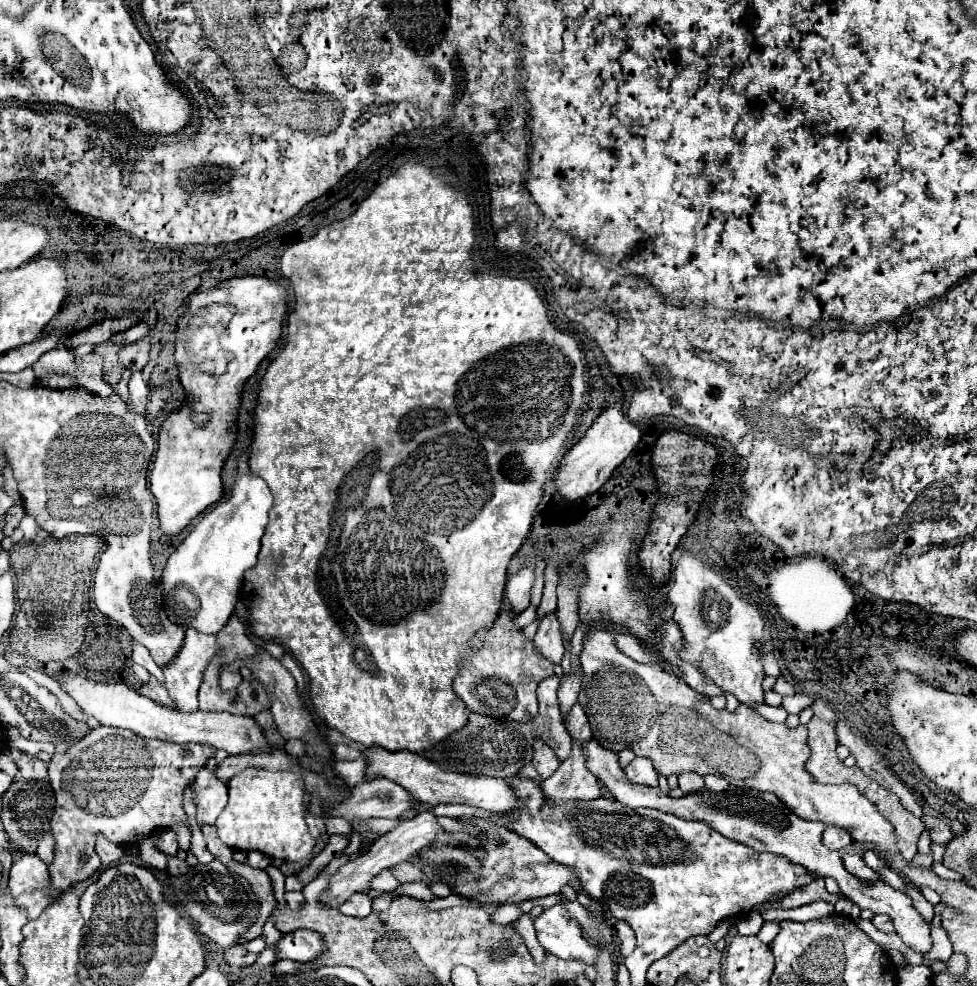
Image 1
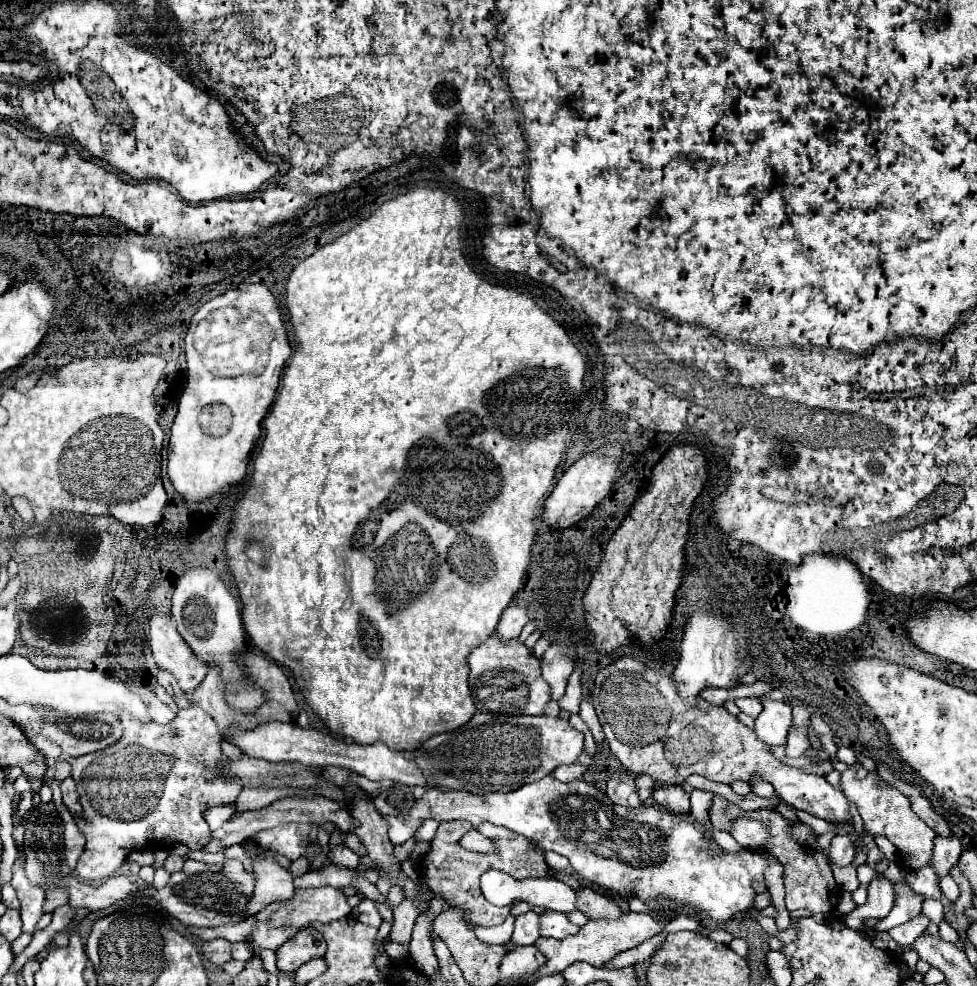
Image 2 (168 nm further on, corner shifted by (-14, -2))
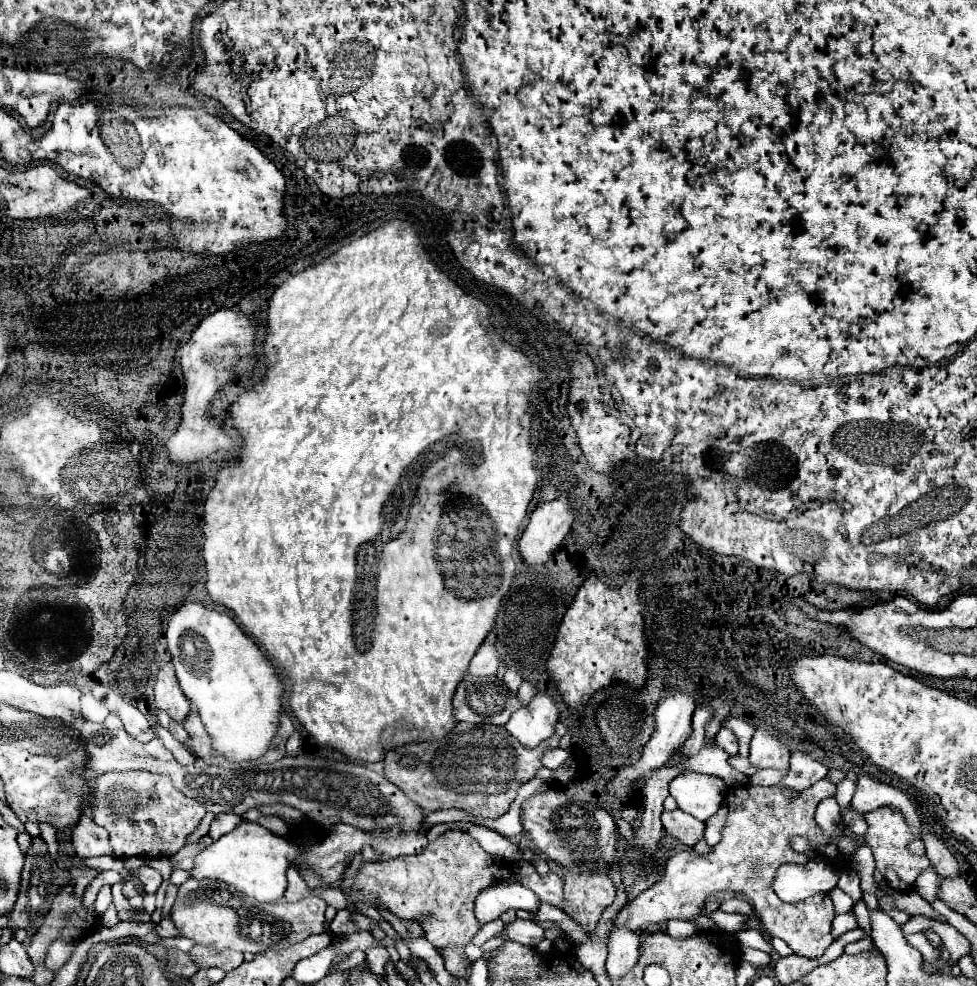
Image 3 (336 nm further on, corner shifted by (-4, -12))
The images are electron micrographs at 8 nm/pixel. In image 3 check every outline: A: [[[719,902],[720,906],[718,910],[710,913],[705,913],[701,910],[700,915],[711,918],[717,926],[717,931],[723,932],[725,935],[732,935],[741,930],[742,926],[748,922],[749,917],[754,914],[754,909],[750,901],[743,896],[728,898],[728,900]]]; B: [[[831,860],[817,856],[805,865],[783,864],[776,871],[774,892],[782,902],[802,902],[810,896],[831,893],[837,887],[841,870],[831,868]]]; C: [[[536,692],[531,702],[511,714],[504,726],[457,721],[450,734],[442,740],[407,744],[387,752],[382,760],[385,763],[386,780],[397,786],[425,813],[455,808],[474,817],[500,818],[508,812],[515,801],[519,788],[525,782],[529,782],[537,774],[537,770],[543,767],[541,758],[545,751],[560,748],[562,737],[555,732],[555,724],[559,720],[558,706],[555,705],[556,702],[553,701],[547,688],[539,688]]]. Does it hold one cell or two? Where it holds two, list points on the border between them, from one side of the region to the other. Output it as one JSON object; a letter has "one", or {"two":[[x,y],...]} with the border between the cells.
{"A":{"two":[[719,909],[743,913],[748,917]]},"B":"one","C":{"two":[[504,726],[511,735],[527,747],[535,746],[552,733],[555,733]]}}

